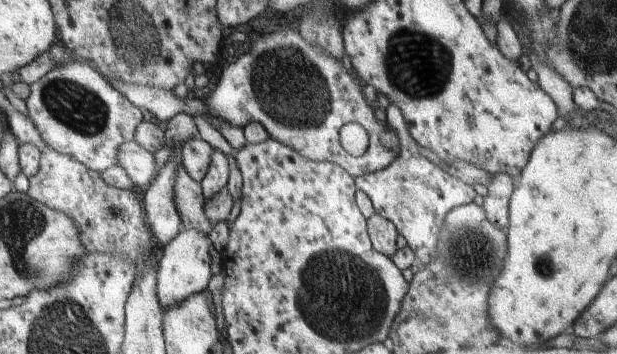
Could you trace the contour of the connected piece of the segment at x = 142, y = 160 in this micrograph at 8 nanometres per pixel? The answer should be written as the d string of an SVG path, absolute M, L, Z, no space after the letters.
M134 140L122 145L118 153L118 165L126 169L134 185L145 189L156 179L158 163L154 153L142 147L138 141Z

